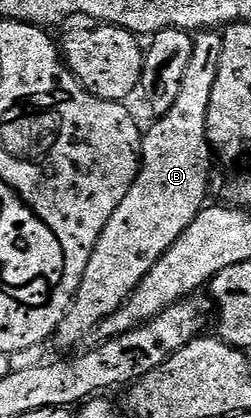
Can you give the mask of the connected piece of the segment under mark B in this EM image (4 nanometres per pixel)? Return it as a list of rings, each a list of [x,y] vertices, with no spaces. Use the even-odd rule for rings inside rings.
[[[219,30],[201,31],[194,39],[194,57],[190,57],[190,66],[186,69],[186,77],[182,77],[182,89],[178,89],[178,97],[170,110],[163,112],[160,119],[149,130],[145,130],[141,138],[141,166],[134,185],[126,195],[122,204],[114,211],[107,222],[106,229],[100,235],[98,245],[87,262],[86,273],[72,298],[71,308],[66,317],[59,323],[54,336],[54,343],[62,349],[76,346],[80,341],[95,332],[102,320],[121,308],[133,290],[149,273],[153,265],[160,260],[166,249],[170,247],[186,231],[194,217],[207,204],[210,189],[210,173],[214,152],[208,139],[208,110],[214,83],[218,81],[218,69],[222,65],[222,49],[224,36]]]

